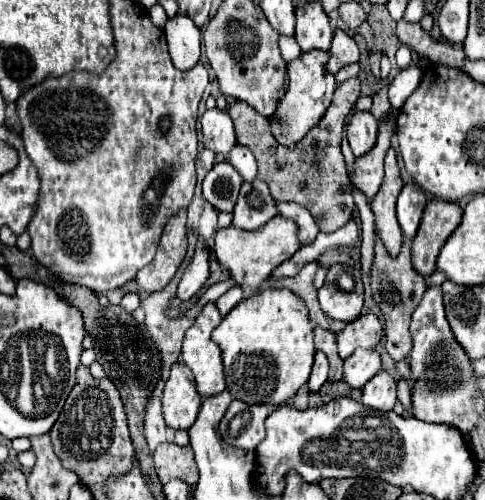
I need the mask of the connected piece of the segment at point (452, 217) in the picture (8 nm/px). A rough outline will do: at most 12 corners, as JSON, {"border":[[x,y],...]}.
{"border":[[432,198],[412,242],[412,264],[426,278],[462,220],[456,202]]}

